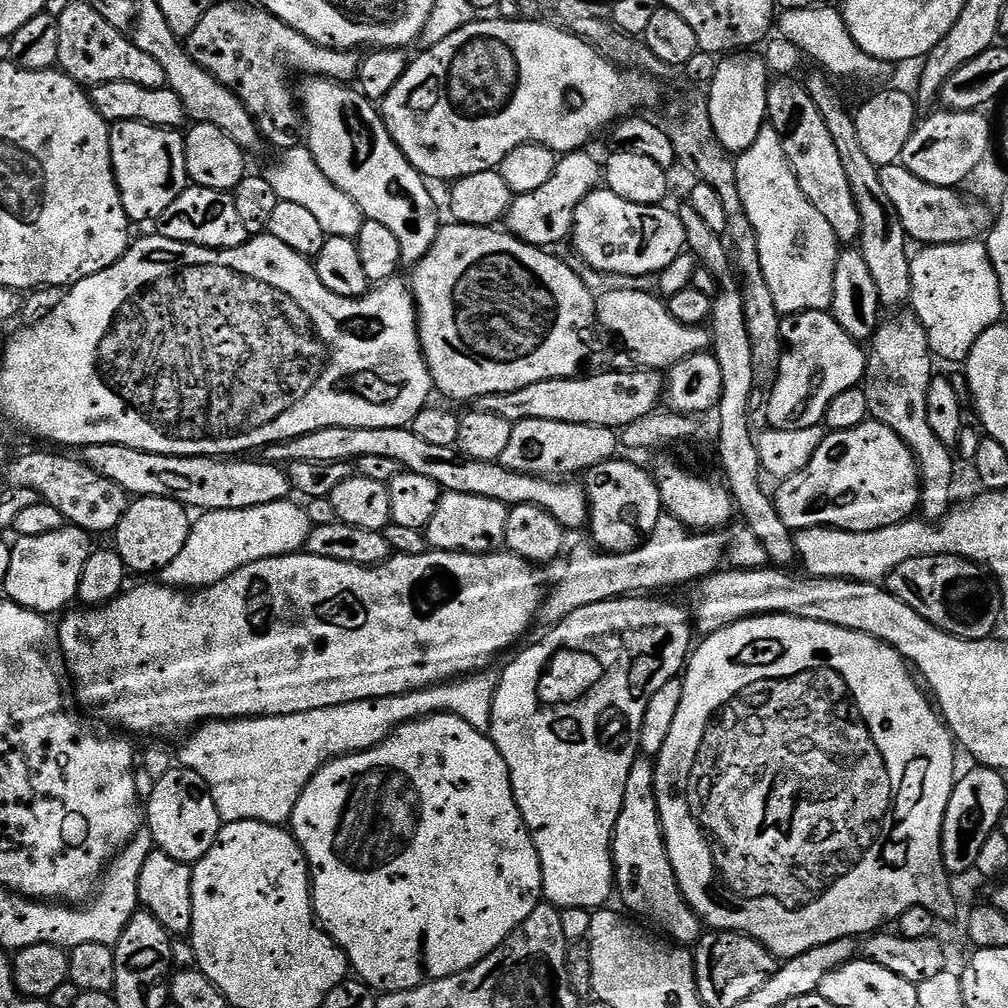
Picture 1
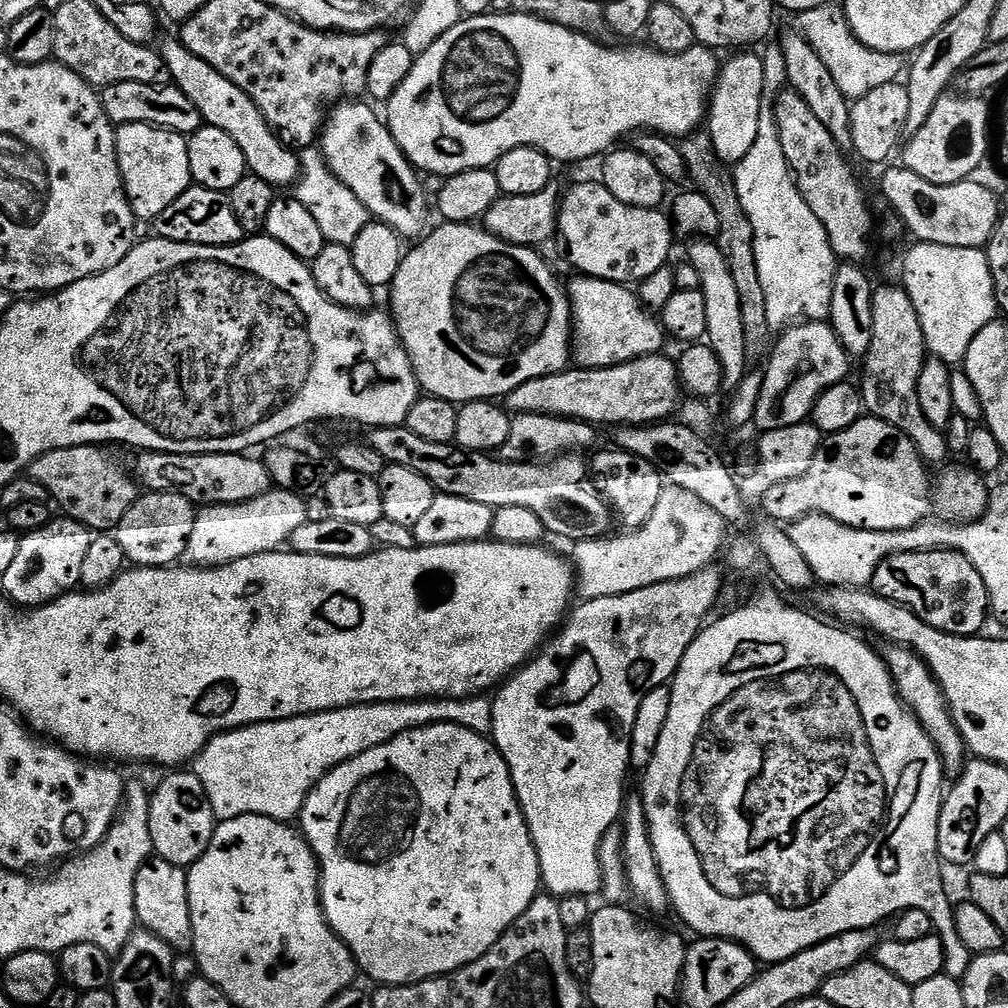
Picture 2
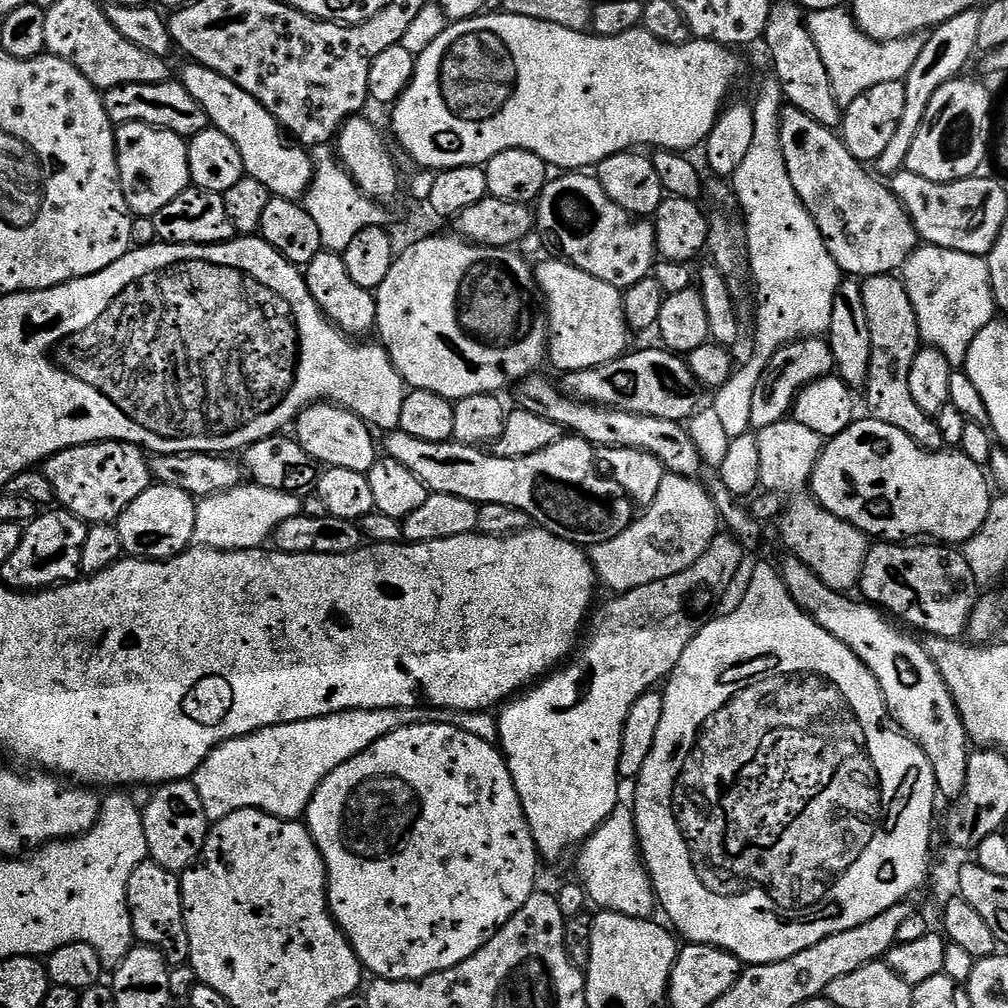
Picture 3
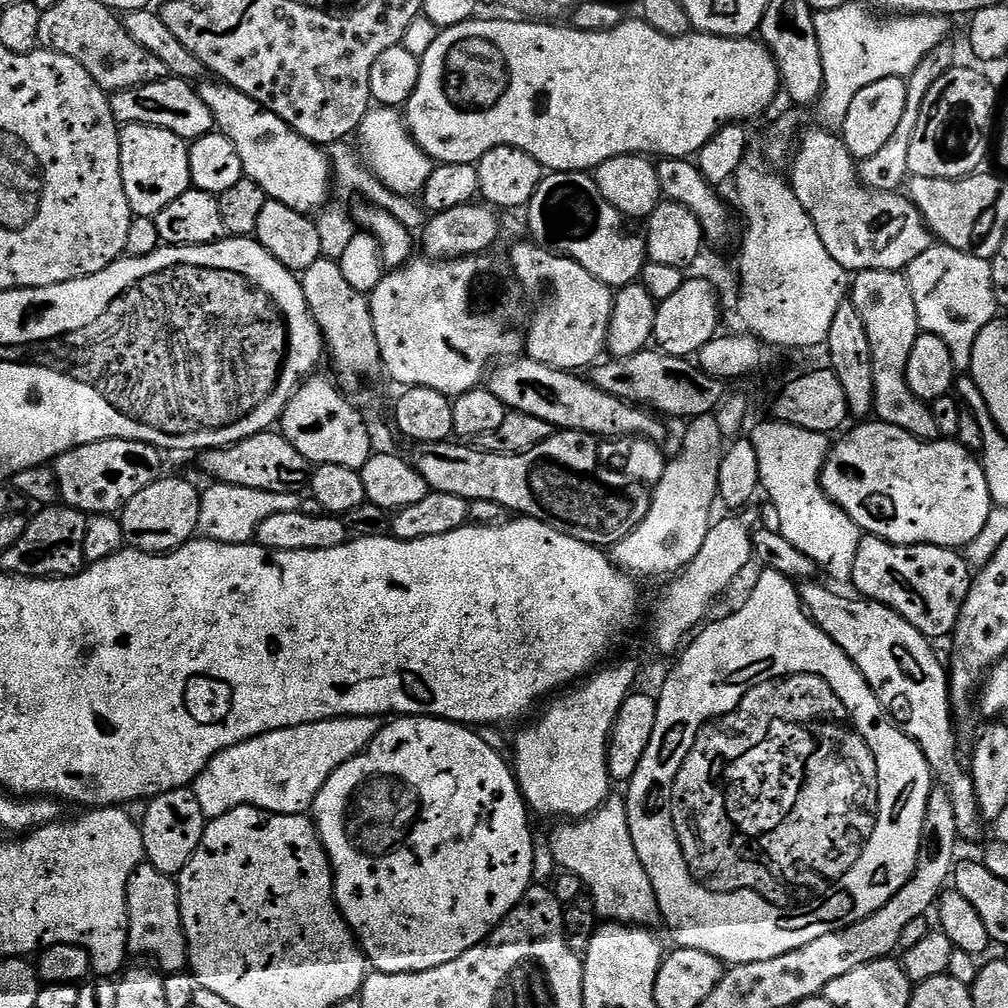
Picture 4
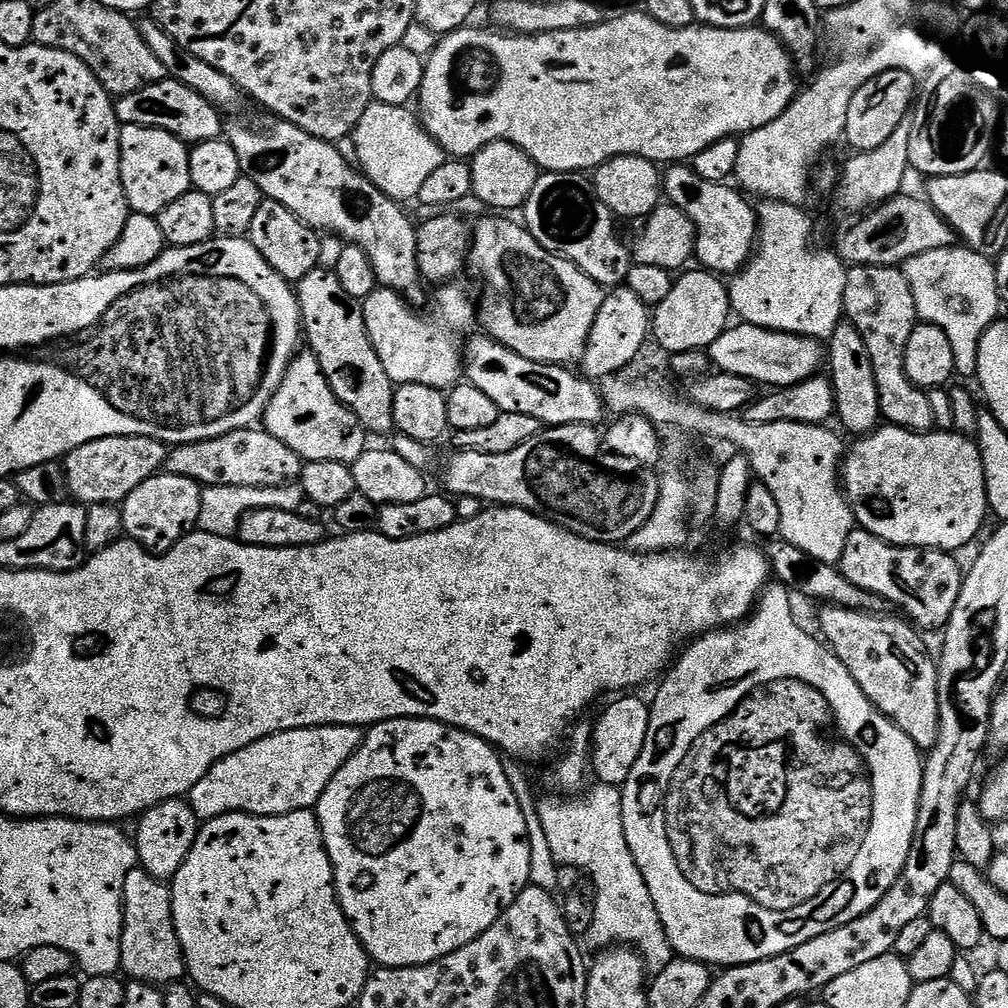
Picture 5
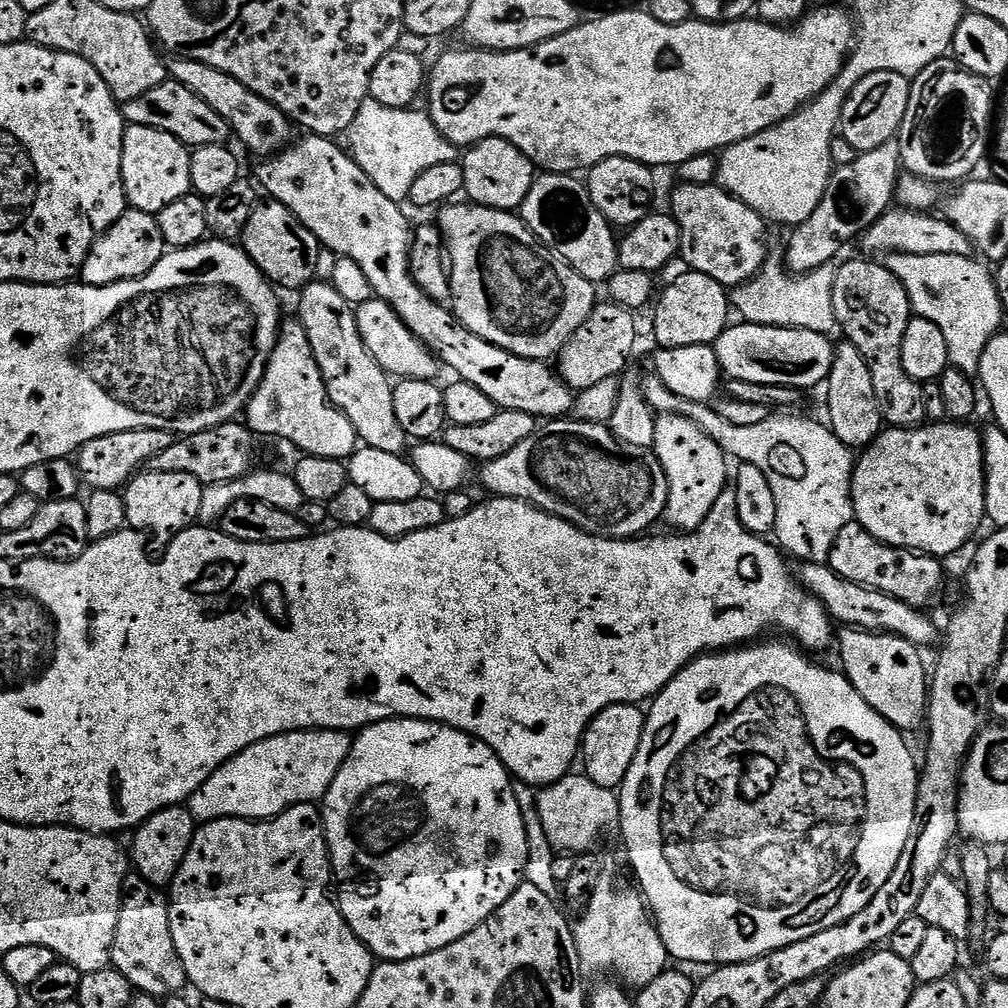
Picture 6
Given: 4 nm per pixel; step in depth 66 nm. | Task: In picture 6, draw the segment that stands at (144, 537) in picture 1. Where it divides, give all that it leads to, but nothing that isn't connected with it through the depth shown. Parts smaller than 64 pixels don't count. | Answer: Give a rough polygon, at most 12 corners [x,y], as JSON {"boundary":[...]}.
{"boundary":[[141,470],[122,492],[127,527],[164,537],[200,520],[205,485]]}

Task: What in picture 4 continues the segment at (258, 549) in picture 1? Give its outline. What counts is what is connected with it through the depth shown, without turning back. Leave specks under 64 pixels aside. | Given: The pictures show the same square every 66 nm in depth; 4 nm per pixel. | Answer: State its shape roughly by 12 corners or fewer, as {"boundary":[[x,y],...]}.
{"boundary":[[209,483],[197,533],[223,544],[255,541],[266,518],[300,510],[295,492]]}

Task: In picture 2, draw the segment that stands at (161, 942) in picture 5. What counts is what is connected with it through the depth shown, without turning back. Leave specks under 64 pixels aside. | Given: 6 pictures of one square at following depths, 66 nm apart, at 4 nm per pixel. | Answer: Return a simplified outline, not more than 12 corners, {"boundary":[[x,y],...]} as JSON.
{"boundary":[[149,856],[134,878],[136,923],[192,952],[188,874]]}

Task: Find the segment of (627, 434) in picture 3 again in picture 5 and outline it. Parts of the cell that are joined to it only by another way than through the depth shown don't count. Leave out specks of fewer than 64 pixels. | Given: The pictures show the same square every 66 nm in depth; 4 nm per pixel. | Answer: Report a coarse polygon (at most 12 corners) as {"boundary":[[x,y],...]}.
{"boundary":[[484,334],[465,379],[501,412],[541,425],[599,425],[601,391],[563,365]]}

